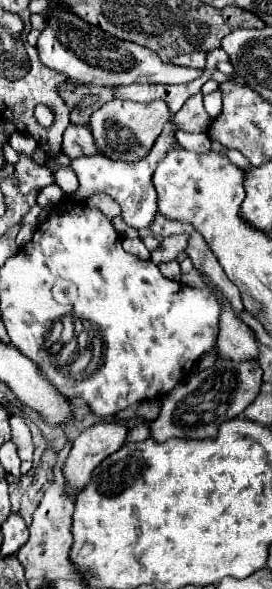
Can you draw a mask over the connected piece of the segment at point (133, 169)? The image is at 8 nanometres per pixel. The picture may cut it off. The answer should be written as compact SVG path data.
M167 129L159 135L159 139L155 141L155 147L151 149L151 153L147 155L147 159L135 163L135 165L129 165L129 163L119 163L119 161L111 161L107 157L101 157L101 155L95 155L95 157L79 157L79 159L73 159L71 161L71 167L75 169L77 177L79 177L79 189L75 193L71 193L69 197L65 197L61 203L57 205L47 205L47 207L41 207L41 205L35 205L33 209L29 209L27 215L23 215L23 221L17 225L17 229L21 229L23 225L31 225L31 227L37 227L39 223L43 223L47 217L55 215L55 213L61 213L65 209L71 209L79 203L85 203L89 197L93 197L95 193L107 193L111 195L119 205L121 205L121 215L125 219L125 223L129 227L135 227L135 229L147 229L151 225L151 219L153 215L157 213L157 195L155 195L155 189L151 185L151 175L155 171L155 165L157 161L167 153L167 149L171 147L171 141L175 141L175 129Z

